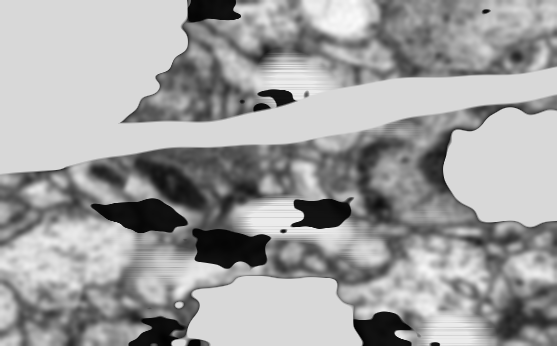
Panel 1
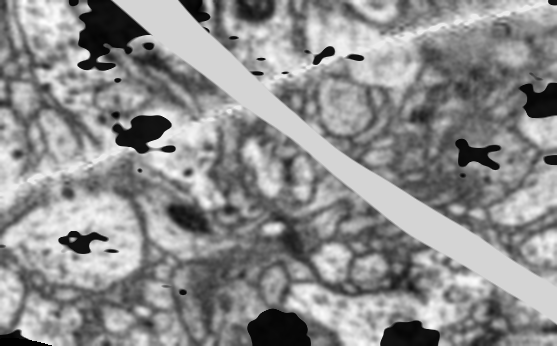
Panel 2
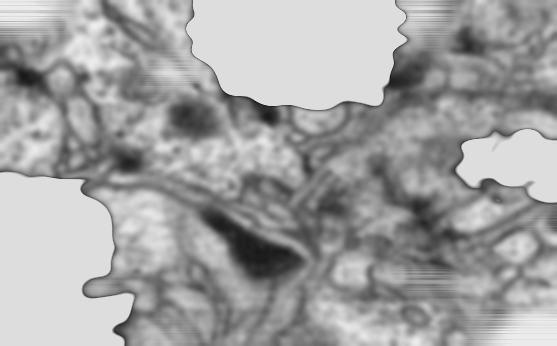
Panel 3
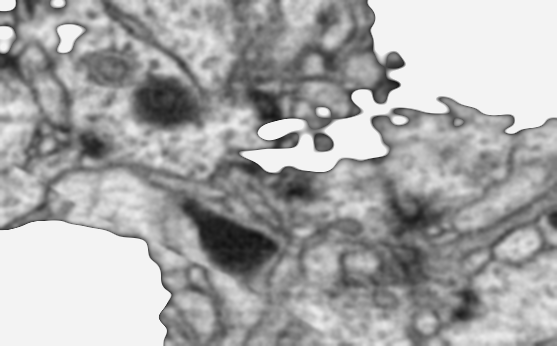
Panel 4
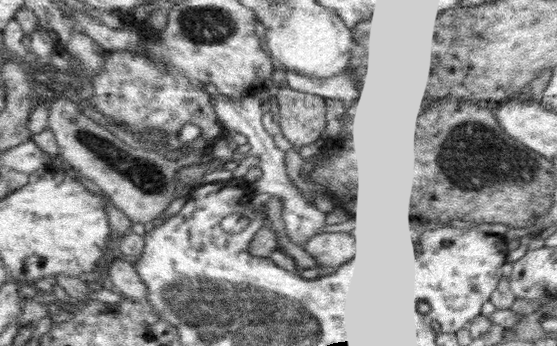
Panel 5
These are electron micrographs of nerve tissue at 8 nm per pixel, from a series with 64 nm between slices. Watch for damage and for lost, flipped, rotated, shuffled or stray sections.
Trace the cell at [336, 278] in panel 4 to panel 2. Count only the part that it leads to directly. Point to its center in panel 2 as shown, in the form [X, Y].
[331, 262]

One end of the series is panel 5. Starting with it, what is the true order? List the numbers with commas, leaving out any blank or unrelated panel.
5, 1, 2, 3, 4

